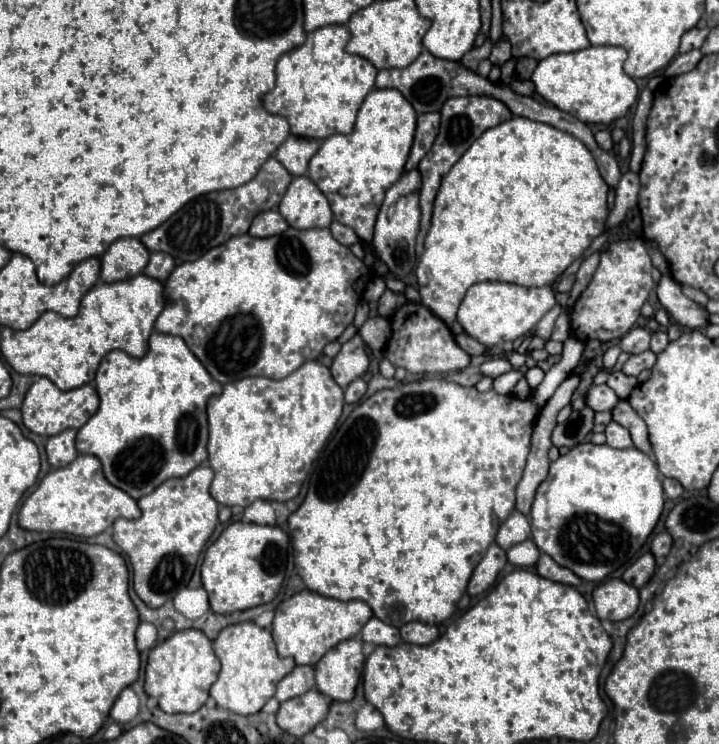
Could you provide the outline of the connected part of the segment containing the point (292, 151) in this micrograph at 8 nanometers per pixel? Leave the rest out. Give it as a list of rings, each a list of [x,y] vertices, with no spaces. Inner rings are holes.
[[[288,136],[288,140],[278,146],[276,150],[276,160],[282,162],[282,166],[292,174],[292,176],[302,176],[308,170],[310,158],[316,154],[318,142],[308,140],[308,138],[296,138]]]

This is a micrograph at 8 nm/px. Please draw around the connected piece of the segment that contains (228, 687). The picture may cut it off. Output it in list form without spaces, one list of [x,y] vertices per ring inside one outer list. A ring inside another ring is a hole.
[[[254,622],[226,626],[212,642],[212,646],[214,654],[222,662],[222,670],[218,674],[218,680],[210,688],[210,696],[220,708],[244,716],[260,712],[268,698],[274,696],[276,684],[296,666],[292,658],[278,656],[272,634],[264,628],[258,628]]]

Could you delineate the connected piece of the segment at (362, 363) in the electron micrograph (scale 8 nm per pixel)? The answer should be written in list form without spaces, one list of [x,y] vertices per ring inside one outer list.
[[[356,334],[352,340],[348,340],[342,350],[336,354],[336,358],[330,364],[330,372],[334,382],[340,388],[346,388],[352,380],[362,376],[368,368],[368,356],[364,354],[364,342],[359,334]]]

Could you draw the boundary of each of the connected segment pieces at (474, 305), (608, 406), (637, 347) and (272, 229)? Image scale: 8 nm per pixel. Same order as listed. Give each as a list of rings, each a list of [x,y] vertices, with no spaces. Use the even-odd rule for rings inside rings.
[[[478,282],[472,284],[460,302],[458,324],[466,334],[482,342],[484,346],[504,344],[508,340],[518,340],[534,330],[540,318],[556,304],[554,292],[550,286],[542,288],[524,288],[518,284],[506,282]]]
[[[594,384],[588,388],[588,392],[584,394],[584,402],[588,408],[592,408],[594,412],[600,410],[612,410],[618,402],[618,396],[612,388],[608,388],[606,384]]]
[[[632,328],[620,340],[620,348],[624,352],[630,352],[630,354],[638,354],[638,352],[648,350],[648,344],[650,344],[650,332],[646,328]]]
[[[266,210],[266,212],[260,212],[252,220],[248,234],[256,236],[256,238],[268,238],[268,236],[282,234],[286,228],[288,228],[288,222],[282,218],[282,214],[278,210]]]

